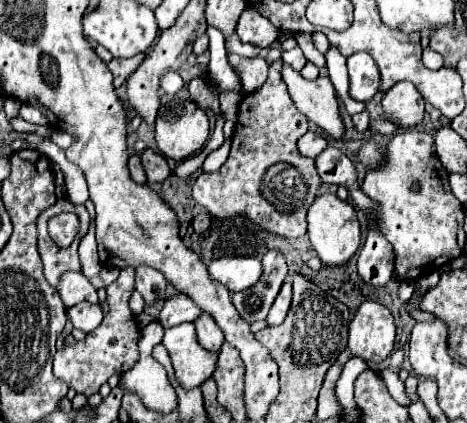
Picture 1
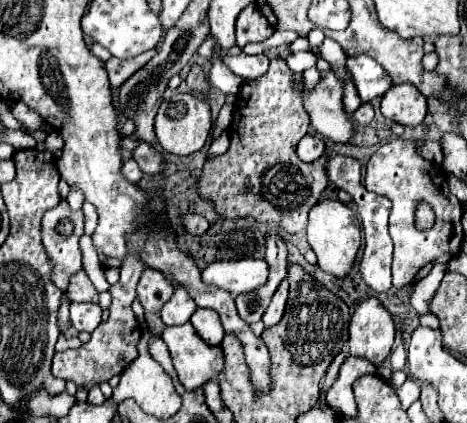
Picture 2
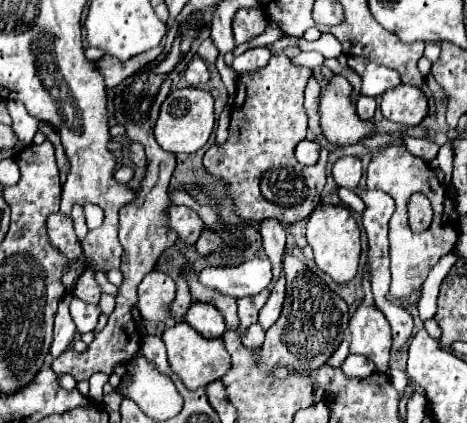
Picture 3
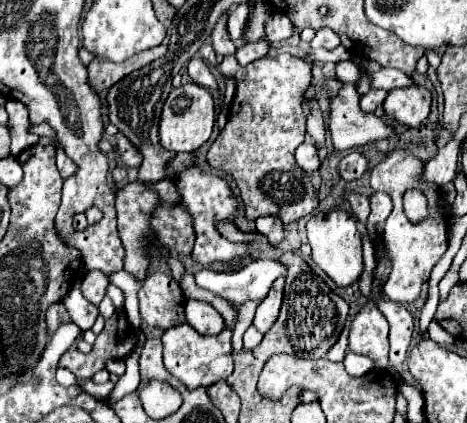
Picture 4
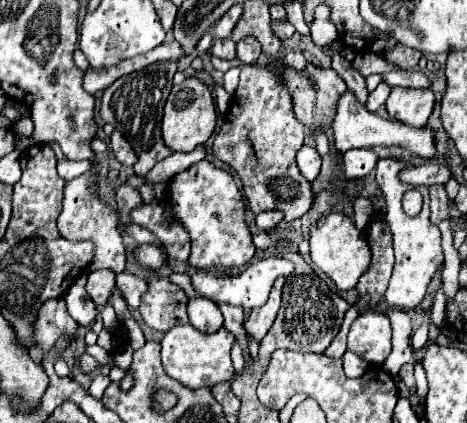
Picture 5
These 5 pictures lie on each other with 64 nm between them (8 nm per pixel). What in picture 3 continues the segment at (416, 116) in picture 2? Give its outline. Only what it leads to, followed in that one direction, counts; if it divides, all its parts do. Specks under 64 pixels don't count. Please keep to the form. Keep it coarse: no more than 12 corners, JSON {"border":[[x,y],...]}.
{"border":[[400,84],[382,94],[388,120],[418,126],[428,114],[420,88]]}

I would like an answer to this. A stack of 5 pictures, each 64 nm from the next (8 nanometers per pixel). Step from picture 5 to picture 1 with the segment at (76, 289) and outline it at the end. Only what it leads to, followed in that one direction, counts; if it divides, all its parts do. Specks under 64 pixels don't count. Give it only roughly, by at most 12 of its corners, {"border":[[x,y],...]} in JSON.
{"border":[[98,304],[68,308],[74,328],[88,334],[102,322]]}

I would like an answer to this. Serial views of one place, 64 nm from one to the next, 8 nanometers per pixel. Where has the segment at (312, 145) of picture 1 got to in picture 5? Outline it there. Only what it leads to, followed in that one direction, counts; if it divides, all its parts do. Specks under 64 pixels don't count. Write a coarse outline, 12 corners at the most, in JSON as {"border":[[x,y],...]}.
{"border":[[302,146],[296,162],[302,176],[314,182],[322,158],[314,146]]}

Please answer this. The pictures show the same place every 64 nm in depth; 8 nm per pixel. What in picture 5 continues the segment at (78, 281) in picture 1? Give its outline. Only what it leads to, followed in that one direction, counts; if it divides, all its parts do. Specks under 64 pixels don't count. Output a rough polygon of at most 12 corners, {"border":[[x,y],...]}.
{"border":[[92,270],[86,290],[96,306],[108,304],[116,274]]}

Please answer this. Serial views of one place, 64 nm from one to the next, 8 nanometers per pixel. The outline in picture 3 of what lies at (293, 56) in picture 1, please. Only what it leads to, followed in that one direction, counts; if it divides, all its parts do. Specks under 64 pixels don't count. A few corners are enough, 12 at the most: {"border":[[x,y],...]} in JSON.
{"border":[[316,51],[300,52],[294,64],[314,69],[325,58]]}

